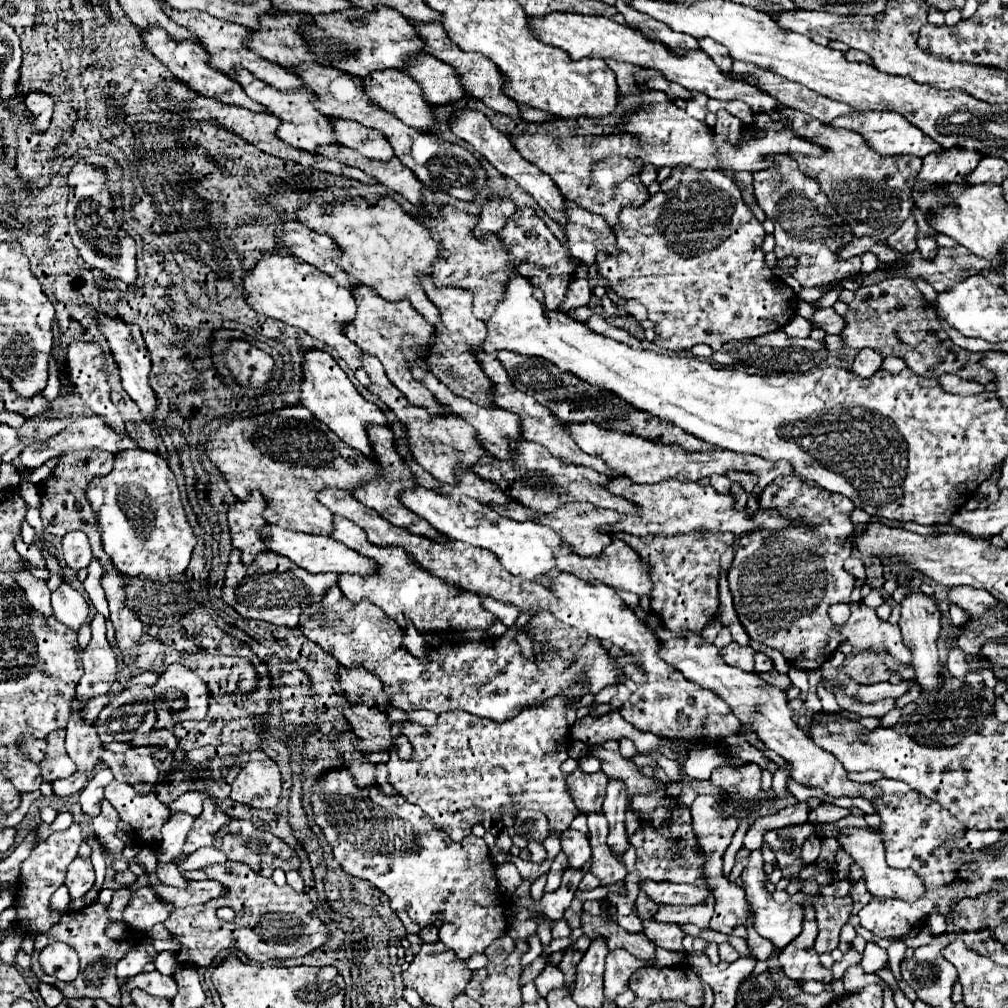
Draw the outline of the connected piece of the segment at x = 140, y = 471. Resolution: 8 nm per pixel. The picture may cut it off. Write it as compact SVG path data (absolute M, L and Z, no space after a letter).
M127 449L117 453L113 471L105 477L93 477L87 483L85 495L87 495L87 501L91 503L97 527L101 531L103 549L111 557L113 565L121 575L135 575L135 577L159 581L159 579L183 573L187 569L191 551L197 545L197 537L193 533L193 527L187 521L175 475L169 469L167 461L161 461L157 453L143 451L143 449Z

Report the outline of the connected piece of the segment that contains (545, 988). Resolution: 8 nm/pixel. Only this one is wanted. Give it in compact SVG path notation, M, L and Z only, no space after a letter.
M547 963L545 969L543 969L543 973L535 979L535 985L537 985L541 997L547 997L549 991L559 989L563 983L565 983L565 977L561 975L559 965L553 965L553 963Z

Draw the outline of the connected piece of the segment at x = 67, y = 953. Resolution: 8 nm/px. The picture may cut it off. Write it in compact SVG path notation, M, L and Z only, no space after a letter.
M51 943L43 949L39 957L45 973L55 975L61 981L73 981L79 973L79 959L77 951L71 949L67 943Z

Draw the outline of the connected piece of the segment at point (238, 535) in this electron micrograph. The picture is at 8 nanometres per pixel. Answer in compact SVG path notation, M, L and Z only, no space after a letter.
M253 493L249 501L237 501L227 513L233 547L243 553L241 561L245 565L251 565L259 553L267 551L265 539L261 535L263 527L267 525L263 517L265 505L265 497L261 493Z

